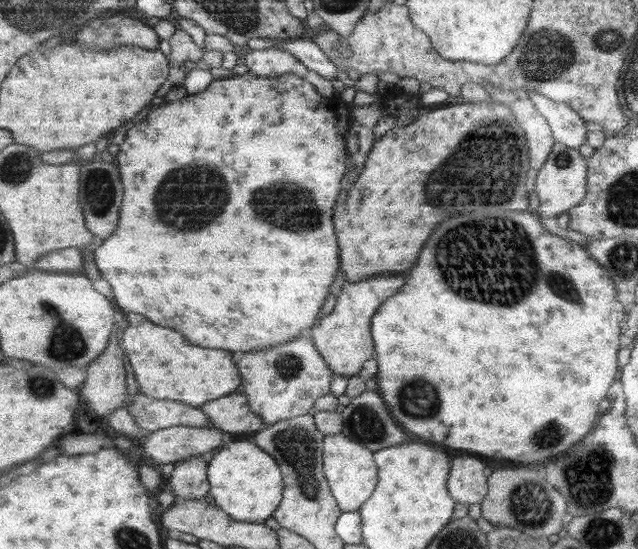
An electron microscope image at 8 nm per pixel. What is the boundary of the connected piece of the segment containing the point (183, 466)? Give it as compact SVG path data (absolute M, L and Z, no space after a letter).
M195 455L176 463L170 477L167 478L167 488L175 497L204 500L206 495L211 495L209 461Z

